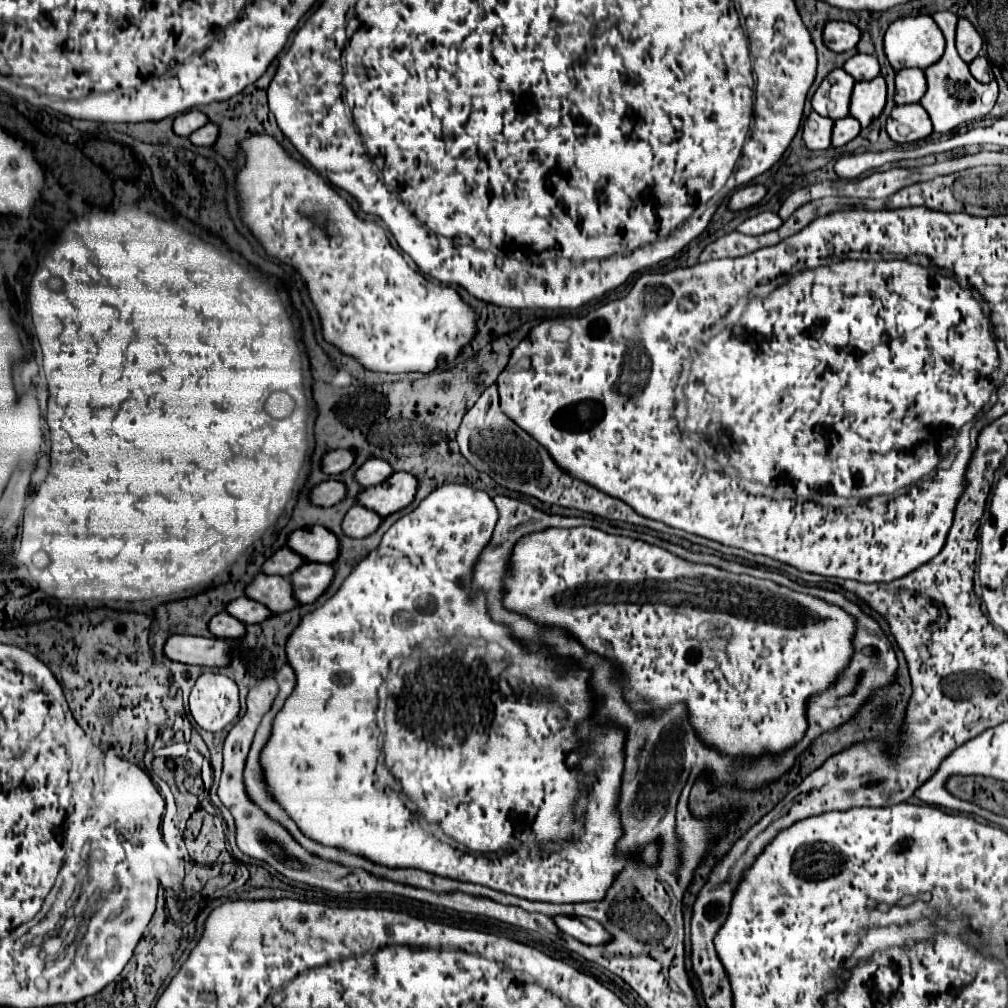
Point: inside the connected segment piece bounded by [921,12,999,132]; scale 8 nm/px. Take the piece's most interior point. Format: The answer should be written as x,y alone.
953,96

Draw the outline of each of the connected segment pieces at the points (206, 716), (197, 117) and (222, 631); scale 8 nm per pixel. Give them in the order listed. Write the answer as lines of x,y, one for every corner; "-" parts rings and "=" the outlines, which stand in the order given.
205,672
191,690
189,710
203,730
221,732
239,716
239,688
219,672
=
191,110
191,112
183,112
183,114
179,114
179,116
175,118
173,130
175,130
175,134
179,134
179,136
189,136
191,132
195,132
195,130
201,128
201,126
205,126
207,122
209,122
209,118
207,118
203,112
=
221,612
221,614
213,616
211,622
209,622
209,630
217,638
241,638
241,636
247,634
245,632
245,624
239,622
237,618
233,618
227,612

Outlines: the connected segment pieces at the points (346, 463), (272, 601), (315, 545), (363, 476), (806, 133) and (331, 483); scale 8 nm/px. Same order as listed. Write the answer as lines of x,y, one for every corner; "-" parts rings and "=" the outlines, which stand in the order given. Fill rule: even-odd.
331,450
323,458
323,470
327,474
341,474
353,466
355,456
357,454
353,450
=
259,574
249,586
247,586
247,596
267,604
269,610
273,610
275,614
281,612
289,612
293,608
299,606
295,594
293,594
293,584
289,578
283,576
265,576
=
309,526
303,530
295,530
289,536
287,544
291,550
305,556
305,560
309,562
333,564
339,558
339,540
331,530
323,526
=
373,458
373,460
367,460
367,462
355,472
355,478
361,482
361,486
369,488
369,486
383,484
393,472
395,472
395,470
393,470
393,466
391,466
387,460
=
811,112
805,126
803,126
803,142
809,150
825,150
831,146
831,132
833,132
833,120
=
327,480
321,482
313,492
311,492
311,500
317,506
333,506
339,504
341,500
345,500
347,496
347,486
339,480

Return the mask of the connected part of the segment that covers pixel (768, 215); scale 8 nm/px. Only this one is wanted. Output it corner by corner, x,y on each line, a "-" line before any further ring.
761,212
753,218
747,218
737,226
737,232
747,234
747,236
759,236
765,232
771,232
781,226
781,218
775,212

